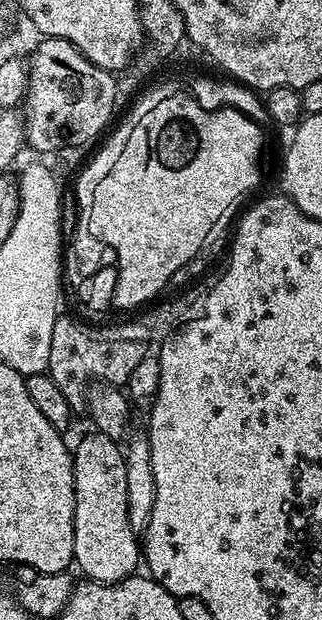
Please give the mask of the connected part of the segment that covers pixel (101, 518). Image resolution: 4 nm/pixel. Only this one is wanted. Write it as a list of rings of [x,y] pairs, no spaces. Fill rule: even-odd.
[[[90,433],[79,444],[74,444],[73,477],[75,478],[75,558],[74,566],[84,571],[93,583],[116,583],[136,574],[141,563],[141,543],[129,525],[129,513],[125,505],[125,461],[124,448],[108,435]]]

